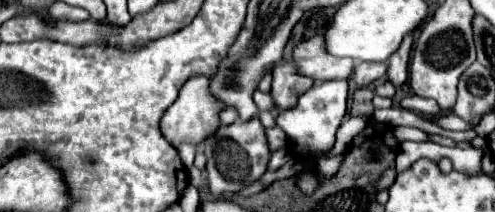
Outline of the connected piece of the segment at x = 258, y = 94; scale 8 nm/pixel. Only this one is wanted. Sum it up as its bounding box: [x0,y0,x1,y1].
[253,89,274,110]

